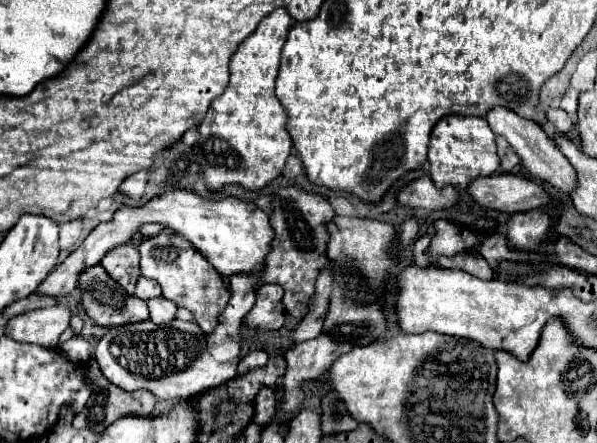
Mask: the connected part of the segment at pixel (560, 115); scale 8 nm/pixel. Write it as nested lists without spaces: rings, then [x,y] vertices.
[[[549,109],[549,111],[547,111],[547,119],[549,119],[549,125],[551,125],[557,133],[567,133],[567,131],[573,127],[571,117],[569,117],[565,111],[561,111],[561,109]]]

